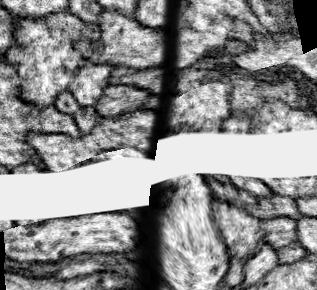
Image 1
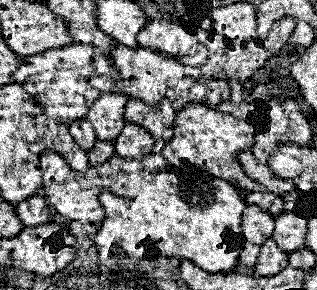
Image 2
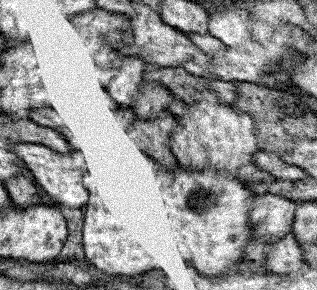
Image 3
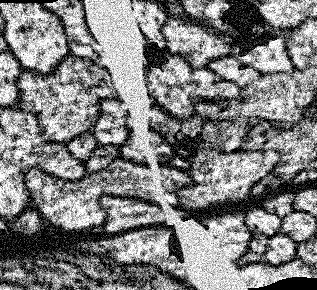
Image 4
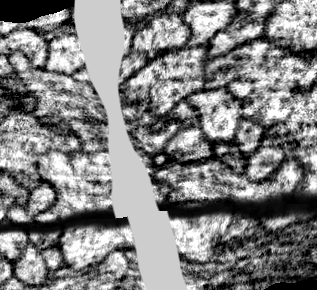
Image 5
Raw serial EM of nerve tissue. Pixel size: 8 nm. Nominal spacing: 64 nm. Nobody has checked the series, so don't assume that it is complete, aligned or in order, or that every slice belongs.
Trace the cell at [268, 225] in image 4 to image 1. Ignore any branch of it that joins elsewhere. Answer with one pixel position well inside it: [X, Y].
[243, 235]

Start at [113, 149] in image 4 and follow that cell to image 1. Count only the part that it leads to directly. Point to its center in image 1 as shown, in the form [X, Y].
[86, 118]

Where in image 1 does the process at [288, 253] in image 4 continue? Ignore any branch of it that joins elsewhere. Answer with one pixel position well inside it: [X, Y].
[260, 263]

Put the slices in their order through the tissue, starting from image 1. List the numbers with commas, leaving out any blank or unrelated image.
1, 3, 2, 5, 4

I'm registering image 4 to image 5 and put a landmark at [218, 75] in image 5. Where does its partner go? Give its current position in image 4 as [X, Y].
[101, 83]

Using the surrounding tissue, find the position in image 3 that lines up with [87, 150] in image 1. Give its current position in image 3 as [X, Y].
[73, 167]

